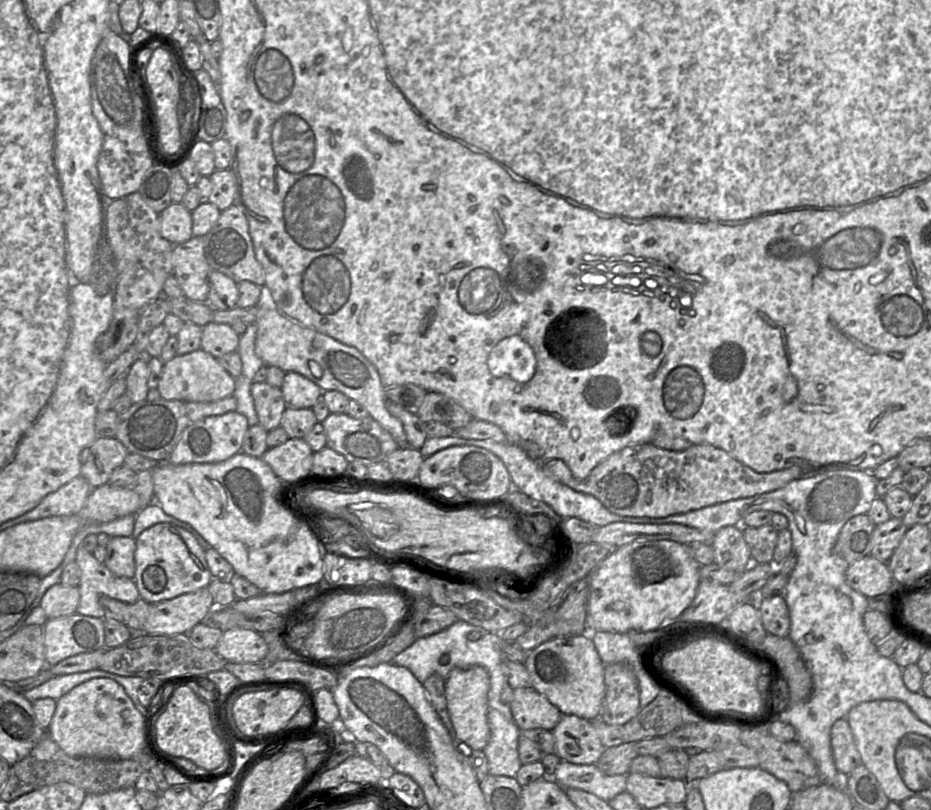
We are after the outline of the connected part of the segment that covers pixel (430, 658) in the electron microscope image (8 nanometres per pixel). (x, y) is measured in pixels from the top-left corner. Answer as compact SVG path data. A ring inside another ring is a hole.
M458 620L439 633L418 638L410 647L395 656L390 663L406 667L422 684L434 673L439 674L446 680L450 671L455 667L481 666L487 670L490 678L489 708L499 711L506 719L513 721L510 706L503 704L500 700L502 690L505 686L509 686L502 671L501 639L499 633L489 633L481 627Z

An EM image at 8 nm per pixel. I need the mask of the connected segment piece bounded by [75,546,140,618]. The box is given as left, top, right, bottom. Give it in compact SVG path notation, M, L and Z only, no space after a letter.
M78 547L75 562L80 569L80 601L76 613L104 618L104 611L99 604L102 595L126 604L132 604L140 598L134 579L113 574L84 547Z

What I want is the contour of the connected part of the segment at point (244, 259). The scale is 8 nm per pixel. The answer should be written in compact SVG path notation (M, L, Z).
M237 205L223 210L204 238L204 252L211 270L217 270L231 278L235 283L252 282L260 287L265 285L265 273L257 261L253 242L249 235L246 214Z

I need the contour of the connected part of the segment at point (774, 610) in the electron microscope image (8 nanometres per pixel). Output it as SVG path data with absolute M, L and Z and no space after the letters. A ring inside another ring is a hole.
M783 594L764 598L760 608L762 624L767 633L788 637L791 620L789 609Z

